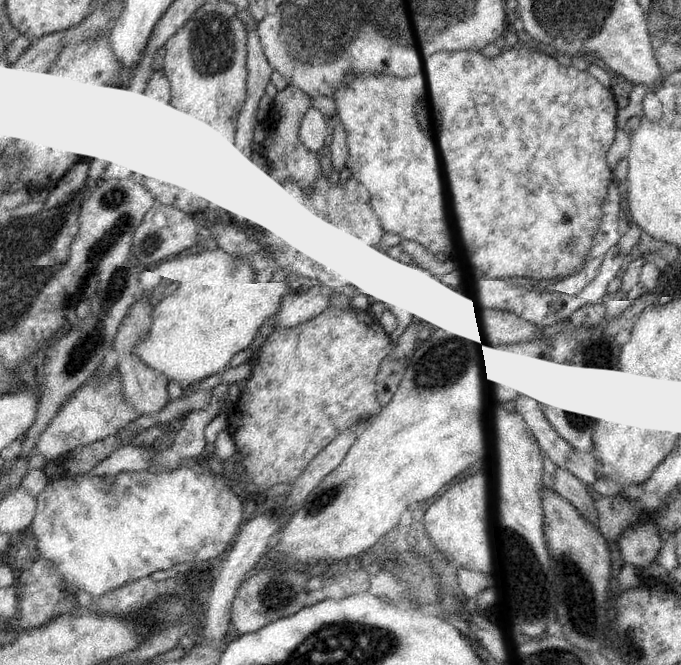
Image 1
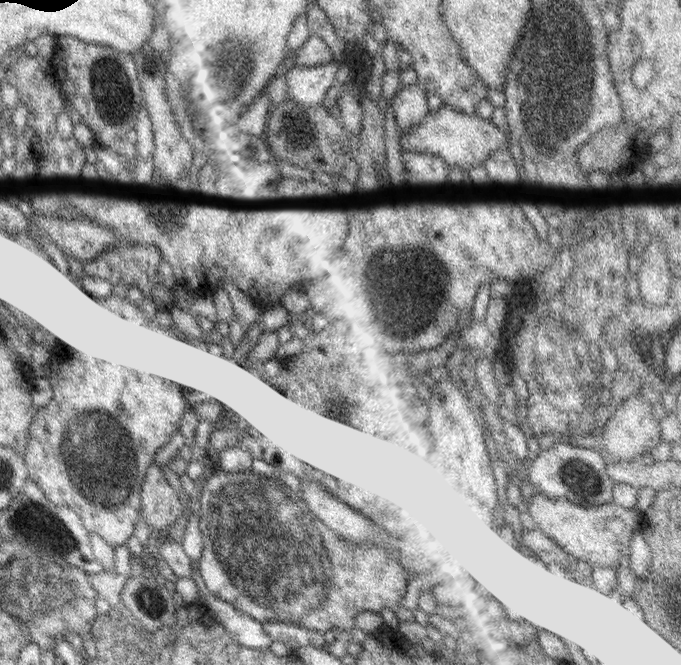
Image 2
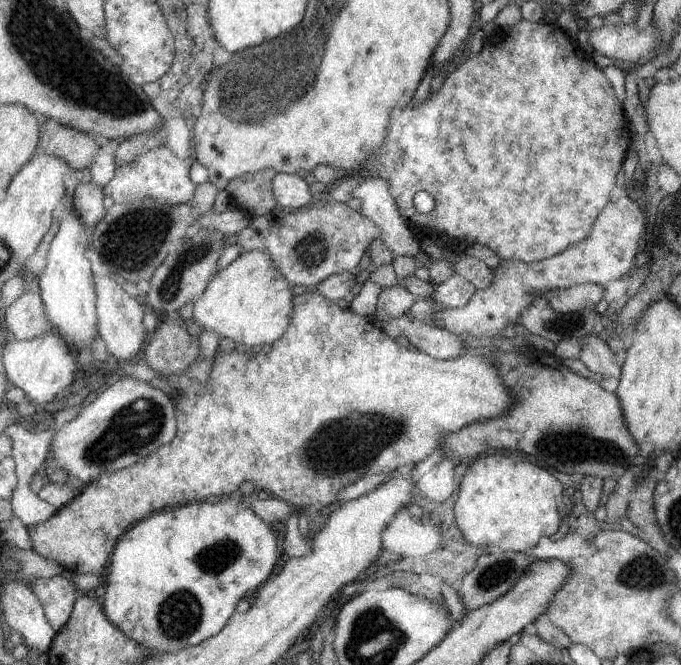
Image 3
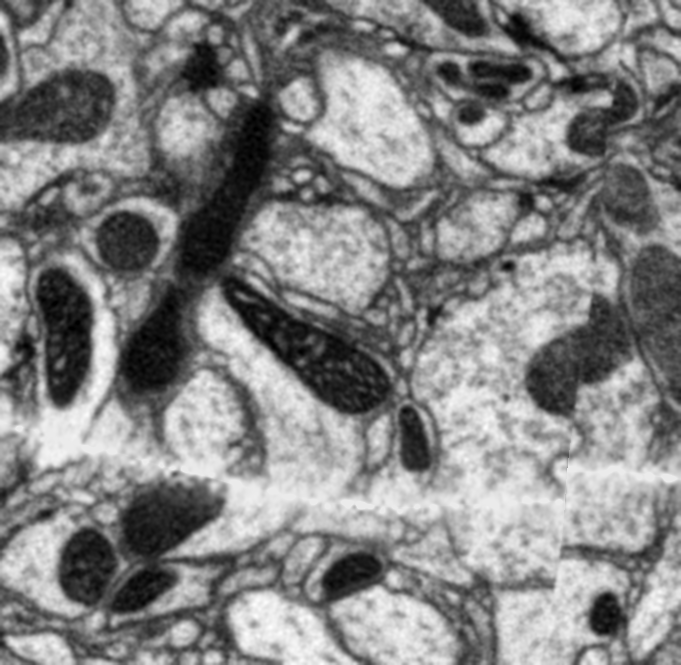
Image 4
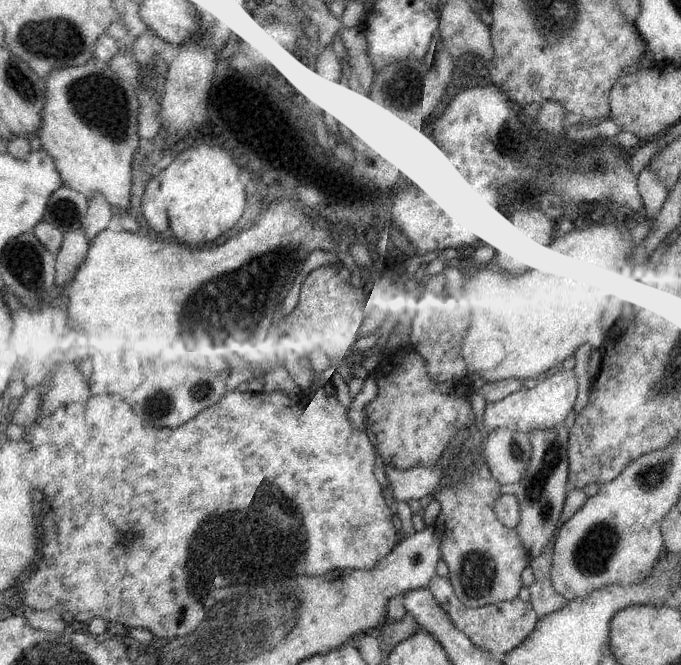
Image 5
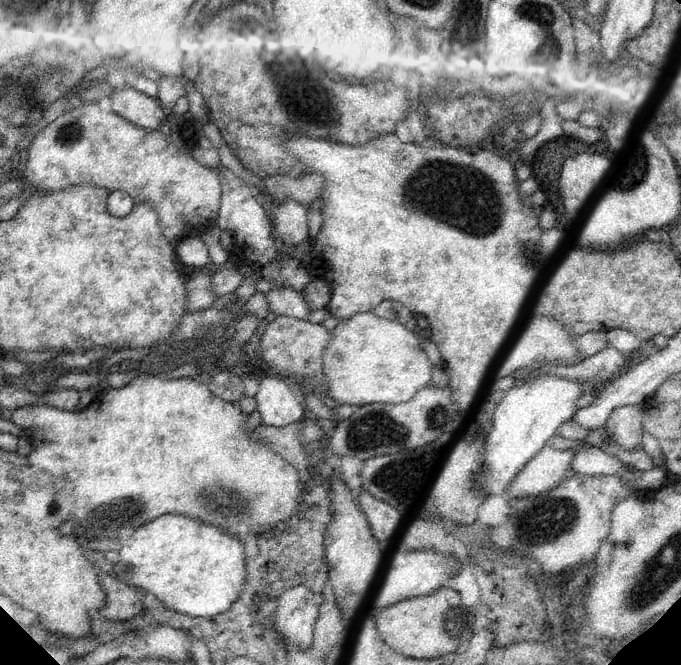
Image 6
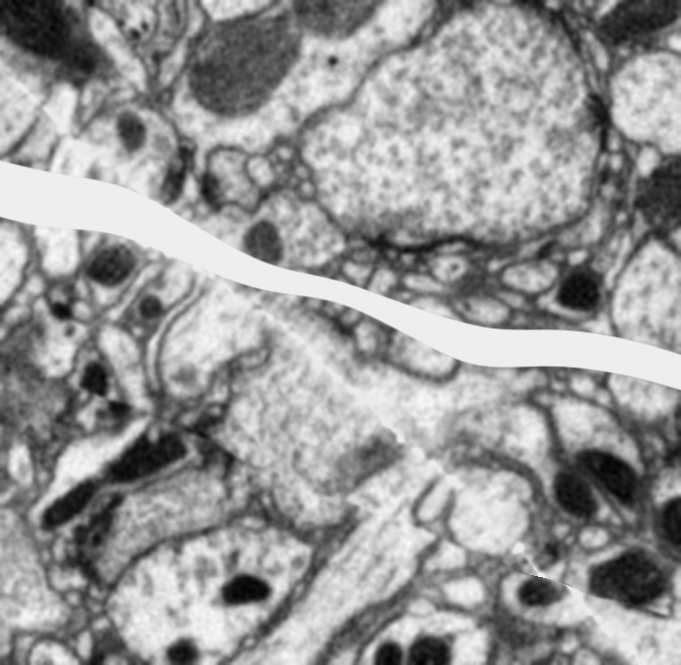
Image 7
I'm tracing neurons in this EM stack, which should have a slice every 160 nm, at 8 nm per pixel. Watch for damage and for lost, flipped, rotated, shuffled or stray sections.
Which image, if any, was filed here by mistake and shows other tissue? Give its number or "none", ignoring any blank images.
2

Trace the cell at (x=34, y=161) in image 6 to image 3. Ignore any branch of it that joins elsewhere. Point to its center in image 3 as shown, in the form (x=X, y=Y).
(x=609, y=252)

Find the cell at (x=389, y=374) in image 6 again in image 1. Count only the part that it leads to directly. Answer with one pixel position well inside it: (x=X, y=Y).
(x=220, y=303)

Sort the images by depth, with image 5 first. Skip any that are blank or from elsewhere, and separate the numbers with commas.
5, 4, 1, 7, 3, 6

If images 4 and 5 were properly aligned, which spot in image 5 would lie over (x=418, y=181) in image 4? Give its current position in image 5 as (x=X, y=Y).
(x=451, y=374)

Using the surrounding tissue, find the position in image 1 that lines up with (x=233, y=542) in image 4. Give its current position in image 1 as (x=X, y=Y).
(x=551, y=534)

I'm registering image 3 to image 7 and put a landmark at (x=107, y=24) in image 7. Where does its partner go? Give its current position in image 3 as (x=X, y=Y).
(x=122, y=54)

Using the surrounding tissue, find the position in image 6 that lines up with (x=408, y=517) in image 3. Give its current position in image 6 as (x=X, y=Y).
(x=435, y=92)

